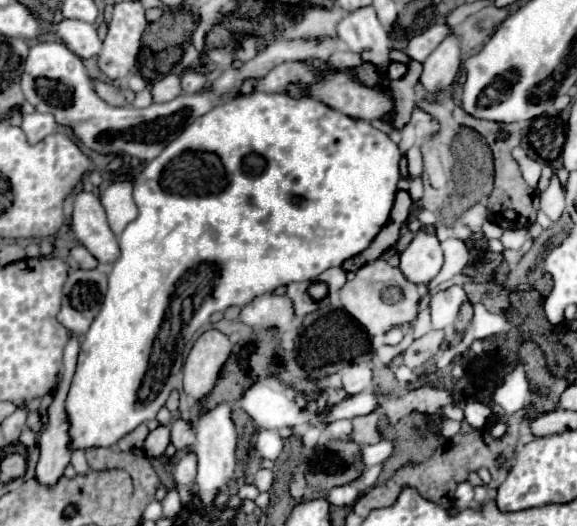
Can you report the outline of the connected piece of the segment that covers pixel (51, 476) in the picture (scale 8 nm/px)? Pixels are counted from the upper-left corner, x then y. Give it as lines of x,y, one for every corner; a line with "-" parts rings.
71,338
65,346
65,360
63,360
63,374
61,374
61,384
53,396
53,402
47,406
47,426
39,436
39,460
35,466
35,480
43,486
55,486
59,482
59,478
63,476
65,466
69,464
69,422
67,422
67,414
65,414
65,398
71,386
71,378
75,374
75,364
77,364
77,354
79,354
79,344
77,338

